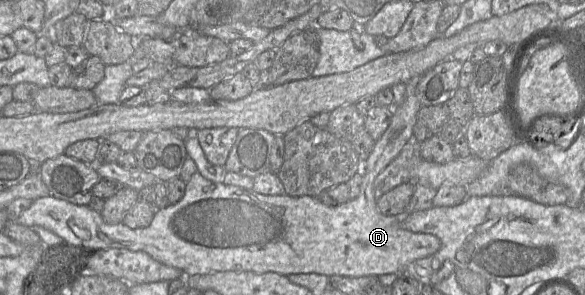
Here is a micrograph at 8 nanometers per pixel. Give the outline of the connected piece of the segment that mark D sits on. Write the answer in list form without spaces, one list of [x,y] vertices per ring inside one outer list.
[[[421,76],[405,83],[405,97],[402,103],[392,107],[390,124],[382,136],[375,141],[368,158],[363,162],[361,172],[363,183],[357,197],[349,201],[329,206],[315,196],[263,195],[235,185],[216,183],[204,178],[196,171],[186,183],[184,196],[176,203],[156,209],[149,226],[130,228],[122,222],[106,223],[100,213],[87,205],[77,205],[47,195],[33,201],[16,219],[27,227],[41,226],[63,239],[63,242],[82,247],[88,251],[107,248],[125,248],[130,251],[144,251],[162,264],[177,268],[184,276],[203,275],[222,271],[267,273],[282,275],[318,273],[328,277],[333,275],[362,277],[399,274],[406,267],[421,258],[436,253],[440,239],[424,232],[413,232],[401,224],[401,216],[386,216],[377,206],[376,177],[413,140],[413,129],[421,104],[416,95]]]

